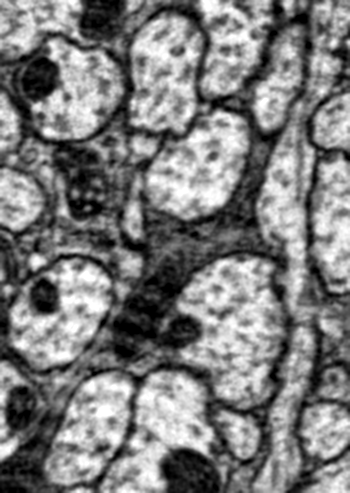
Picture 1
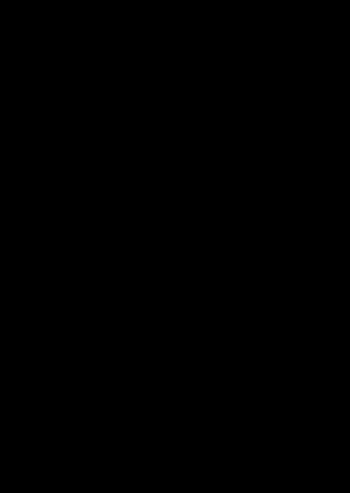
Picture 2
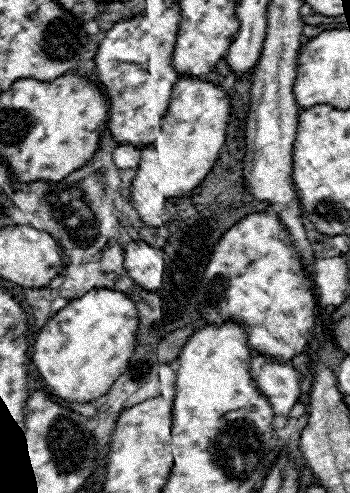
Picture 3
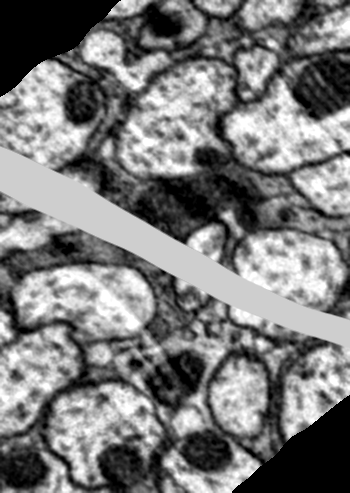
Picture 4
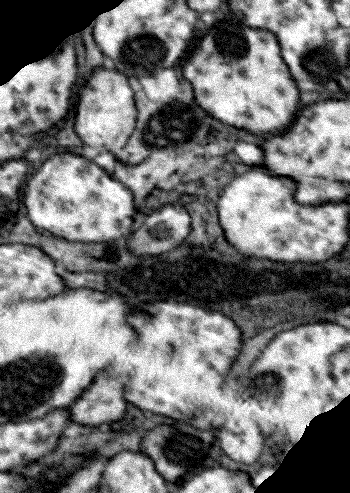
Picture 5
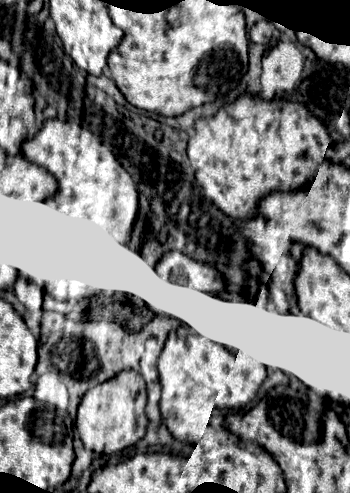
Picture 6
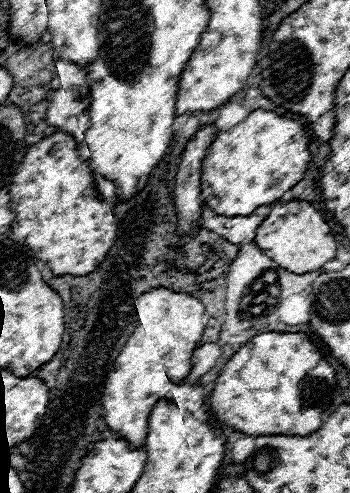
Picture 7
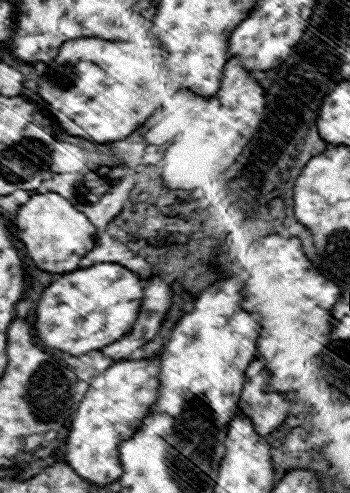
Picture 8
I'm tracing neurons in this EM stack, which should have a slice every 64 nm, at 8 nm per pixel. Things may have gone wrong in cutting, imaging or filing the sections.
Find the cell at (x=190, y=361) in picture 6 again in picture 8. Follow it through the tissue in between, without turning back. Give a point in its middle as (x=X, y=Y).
(x=90, y=308)

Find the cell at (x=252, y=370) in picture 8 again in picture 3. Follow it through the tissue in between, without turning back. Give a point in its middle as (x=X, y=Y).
(x=282, y=383)

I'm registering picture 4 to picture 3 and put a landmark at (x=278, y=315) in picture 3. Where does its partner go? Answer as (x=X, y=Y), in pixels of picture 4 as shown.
(x=202, y=95)

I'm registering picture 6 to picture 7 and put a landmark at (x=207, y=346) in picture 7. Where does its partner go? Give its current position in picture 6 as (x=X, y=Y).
(x=40, y=297)

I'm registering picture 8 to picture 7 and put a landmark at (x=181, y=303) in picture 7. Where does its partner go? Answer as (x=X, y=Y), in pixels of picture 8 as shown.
(x=181, y=181)

